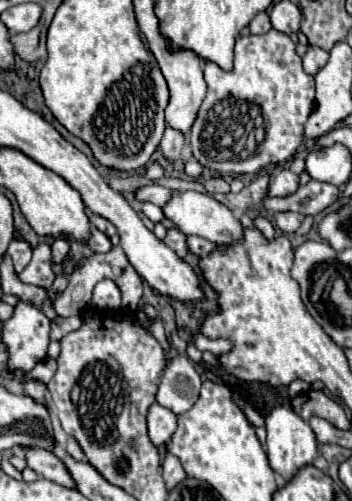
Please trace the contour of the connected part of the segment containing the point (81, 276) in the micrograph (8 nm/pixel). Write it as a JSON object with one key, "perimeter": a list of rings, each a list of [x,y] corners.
{"perimeter":[[[114,247],[112,251],[108,253],[96,253],[92,255],[88,261],[82,261],[80,267],[70,275],[70,281],[68,281],[68,287],[66,291],[54,301],[54,309],[60,317],[70,317],[82,313],[88,309],[88,303],[90,303],[90,295],[92,295],[92,289],[98,281],[102,281],[104,277],[110,277],[122,291],[124,295],[124,309],[126,311],[136,311],[138,305],[140,305],[140,299],[142,299],[142,289],[144,289],[144,281],[142,277],[138,277],[138,271],[134,269],[134,265],[130,265],[126,253],[122,253],[120,247]]]}

